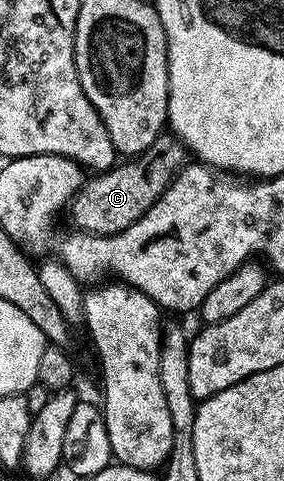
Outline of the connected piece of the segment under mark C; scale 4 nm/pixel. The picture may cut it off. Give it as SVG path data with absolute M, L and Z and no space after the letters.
M165 132L146 148L146 152L131 160L89 177L80 186L70 203L72 222L77 231L86 234L117 234L134 224L166 192L186 164L186 147L175 134Z

